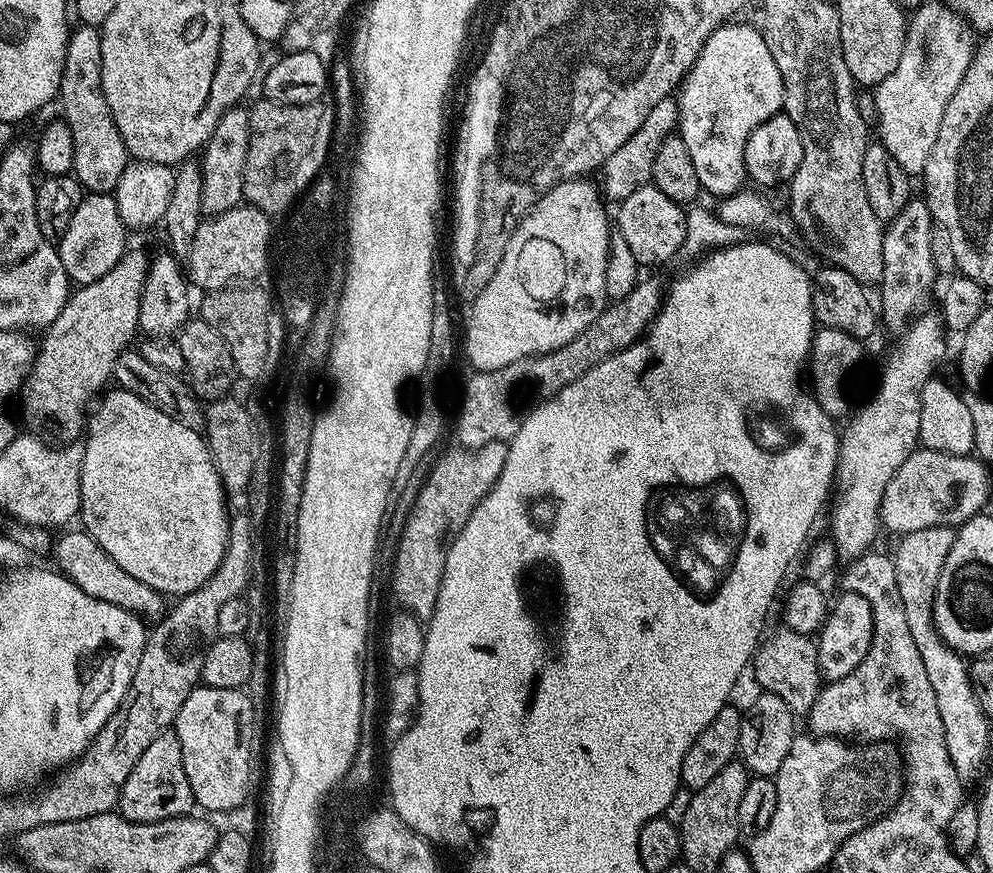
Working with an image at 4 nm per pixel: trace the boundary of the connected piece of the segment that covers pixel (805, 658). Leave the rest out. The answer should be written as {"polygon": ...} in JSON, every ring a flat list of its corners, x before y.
{"polygon":[[780,626,759,645,752,659,752,668,756,670,756,680,763,691,778,694,794,714,806,714,814,706,822,687,820,667,817,662,815,641,798,634,789,628]]}

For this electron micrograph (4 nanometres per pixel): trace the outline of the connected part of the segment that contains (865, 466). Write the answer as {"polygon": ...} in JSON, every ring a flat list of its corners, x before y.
{"polygon":[[932,315,916,317,899,333,900,341,893,346,892,353,880,368,880,381,876,384,872,401,860,409,857,407,850,416,852,425,839,433,840,458,834,481,838,491,831,505,830,538,836,544,841,561,857,560,875,545,872,543,876,540,876,531,882,528,880,503,882,494,886,494,886,485,894,474,898,474,898,466,902,466,902,462,906,462,920,444,922,386,933,379,935,372,932,371,943,362,948,352,948,344,944,341,944,321,939,315]]}

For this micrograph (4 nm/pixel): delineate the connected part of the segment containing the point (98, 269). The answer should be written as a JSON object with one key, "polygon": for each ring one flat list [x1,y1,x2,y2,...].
{"polygon":[[88,192,81,195,69,225,58,239,58,251,69,281,73,285,83,286,98,282,102,274,110,274,110,270,118,266,129,247,128,236,130,232,118,214,115,195,107,192]]}

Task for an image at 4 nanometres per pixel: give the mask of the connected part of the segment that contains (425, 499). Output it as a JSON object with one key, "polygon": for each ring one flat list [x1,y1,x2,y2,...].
{"polygon":[[495,440,481,448,459,451,442,457,433,466,428,481,419,485,411,508,403,517,404,529,396,544,392,588,400,599,399,607,417,616,422,622,432,619,432,611,438,602,438,590,442,574,446,570,448,546,494,486,506,462,508,444,503,440]]}

